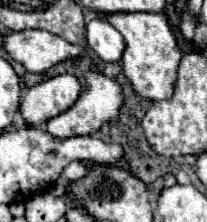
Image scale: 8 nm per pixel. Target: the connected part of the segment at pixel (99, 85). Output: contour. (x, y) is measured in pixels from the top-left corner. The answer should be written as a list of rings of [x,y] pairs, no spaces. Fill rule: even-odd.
[[[89,72],[87,74],[87,84],[89,88],[81,92],[79,100],[69,108],[65,110],[61,116],[55,116],[51,118],[47,124],[45,124],[45,132],[49,132],[51,136],[55,138],[73,138],[73,136],[91,136],[95,134],[103,122],[113,122],[117,120],[117,114],[119,114],[119,108],[123,104],[123,94],[121,94],[121,86],[103,76],[103,74],[95,74],[95,72]]]

